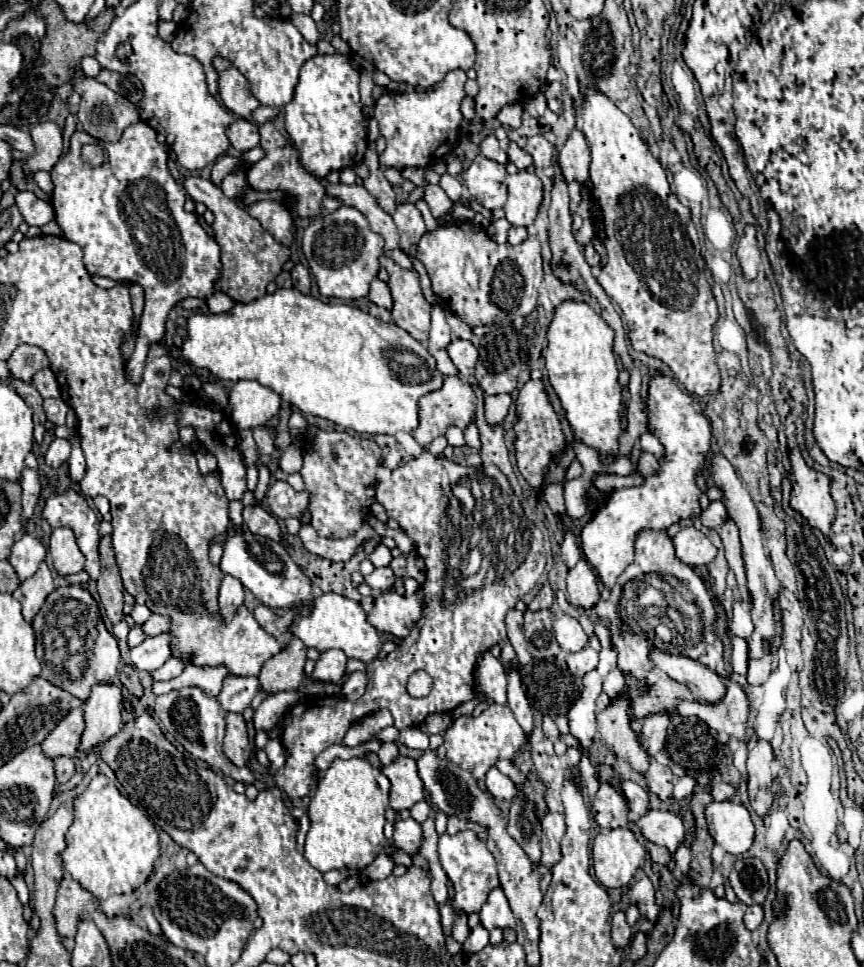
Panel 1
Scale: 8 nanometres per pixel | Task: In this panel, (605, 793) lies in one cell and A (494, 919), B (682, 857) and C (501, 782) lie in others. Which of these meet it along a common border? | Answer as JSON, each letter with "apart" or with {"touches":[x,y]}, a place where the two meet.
{"A":"apart","B":"apart","C":"apart"}

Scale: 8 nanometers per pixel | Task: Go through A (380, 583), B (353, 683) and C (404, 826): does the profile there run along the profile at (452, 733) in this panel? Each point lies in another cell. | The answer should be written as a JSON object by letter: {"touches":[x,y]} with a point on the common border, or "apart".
{"A":"apart","B":"apart","C":"apart"}

